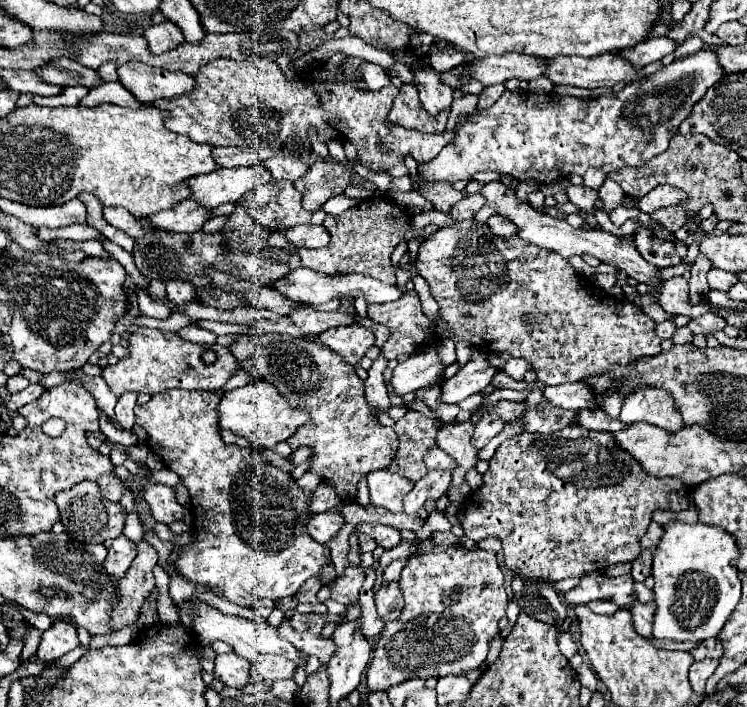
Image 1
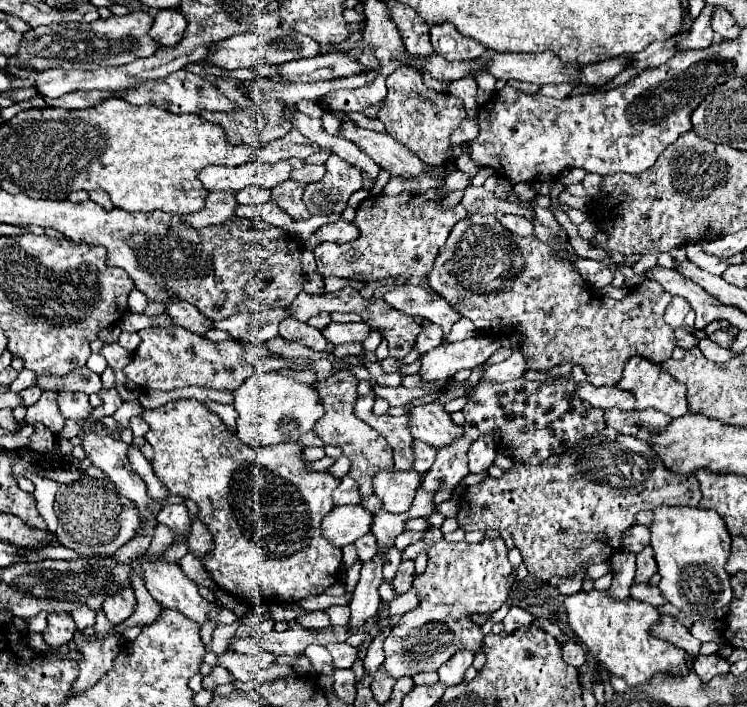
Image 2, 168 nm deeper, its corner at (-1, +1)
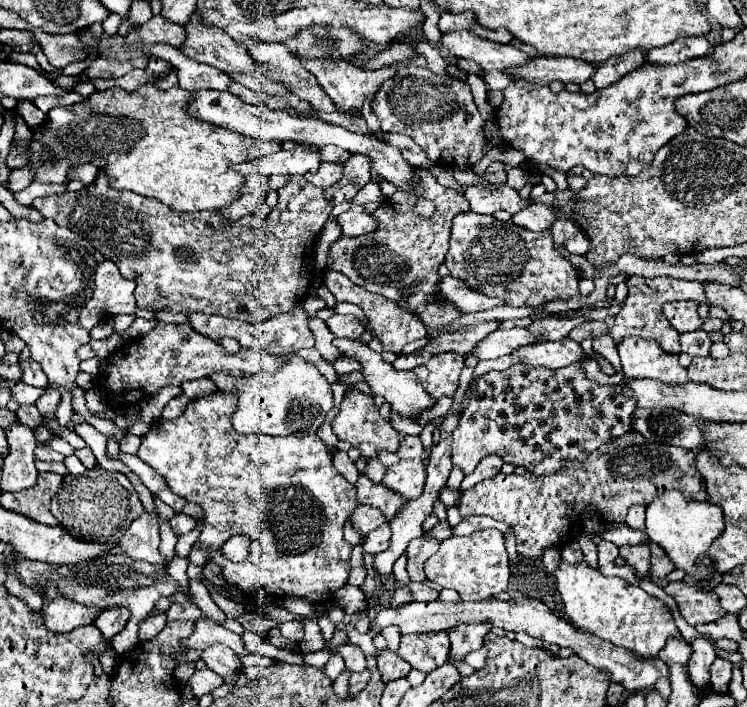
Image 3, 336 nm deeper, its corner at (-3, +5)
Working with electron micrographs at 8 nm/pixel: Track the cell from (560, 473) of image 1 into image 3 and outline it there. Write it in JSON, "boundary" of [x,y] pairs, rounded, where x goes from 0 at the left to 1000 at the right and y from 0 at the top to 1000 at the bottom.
{"boundary":[[[839,610],[837,615],[818,621],[813,629],[807,627],[807,632],[794,638],[791,646],[786,646],[783,652],[767,652],[759,661],[754,661],[751,666],[743,666],[735,672],[714,672],[714,669],[673,672],[673,669],[665,669],[663,675],[649,678],[649,680],[639,683],[636,689],[620,694],[612,717],[617,723],[617,731],[655,728],[665,737],[684,743],[689,751],[692,782],[697,788],[724,793],[730,777],[735,777],[735,774],[751,777],[756,768],[767,765],[780,751],[778,737],[783,731],[786,717],[797,717],[797,726],[807,740],[837,740],[839,723],[850,711],[866,714],[882,697],[893,694],[893,692],[909,692],[917,700],[917,706],[930,709],[930,706],[941,703],[941,692],[944,692],[941,686],[944,683],[930,661],[930,641],[925,635],[888,629],[888,627],[871,627],[866,618],[861,618],[850,610]]]}

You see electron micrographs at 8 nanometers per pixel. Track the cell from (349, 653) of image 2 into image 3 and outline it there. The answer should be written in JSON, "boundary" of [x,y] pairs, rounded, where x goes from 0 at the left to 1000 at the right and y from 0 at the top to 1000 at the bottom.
{"boundary":[[[459,909],[459,912],[451,912],[451,918],[448,918],[456,929],[459,929],[459,935],[462,935],[462,943],[467,946],[467,949],[486,949],[489,946],[489,926],[486,926],[486,921],[478,915],[478,912],[470,912],[470,909]]]}

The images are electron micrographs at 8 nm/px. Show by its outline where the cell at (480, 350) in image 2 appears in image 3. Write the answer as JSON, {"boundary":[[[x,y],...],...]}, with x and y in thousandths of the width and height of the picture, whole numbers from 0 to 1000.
{"boundary":[[[681,465],[681,468],[660,468],[647,482],[641,482],[625,502],[636,502],[644,508],[665,508],[671,502],[681,502],[689,491],[716,485],[716,477],[705,465]]]}

